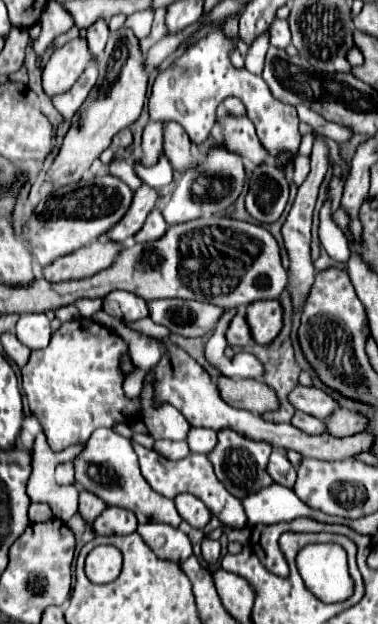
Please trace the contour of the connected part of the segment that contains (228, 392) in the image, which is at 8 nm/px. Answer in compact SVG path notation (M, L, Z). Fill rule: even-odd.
M222 376L218 388L222 398L234 408L250 410L254 414L274 412L280 408L276 392L262 380L232 380Z

